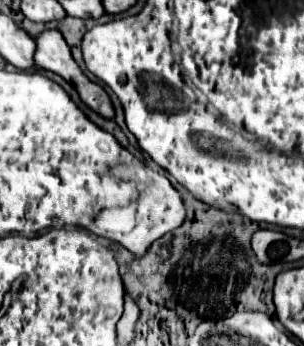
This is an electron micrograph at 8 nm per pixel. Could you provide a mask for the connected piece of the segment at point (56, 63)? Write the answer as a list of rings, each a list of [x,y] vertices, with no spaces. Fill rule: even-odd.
[[[47,30],[47,32],[39,34],[35,64],[39,68],[55,72],[61,78],[65,78],[67,82],[71,82],[77,88],[81,100],[93,112],[101,114],[103,118],[113,118],[115,116],[115,108],[111,104],[109,94],[99,84],[95,84],[93,80],[89,80],[85,76],[85,72],[73,60],[71,50],[69,50],[67,42],[63,40],[63,36],[59,34],[59,30]],[[97,98],[101,98],[101,104],[97,102]]]

